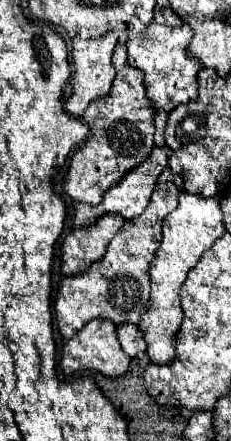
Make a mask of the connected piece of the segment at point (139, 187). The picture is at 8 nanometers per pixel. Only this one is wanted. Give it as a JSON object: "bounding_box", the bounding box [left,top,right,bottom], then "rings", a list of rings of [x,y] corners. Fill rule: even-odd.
{"bounding_box":[73,147,173,227],"rings":[[[155,147],[149,155],[149,159],[145,159],[145,163],[137,165],[133,171],[129,171],[129,175],[125,175],[125,179],[121,179],[121,183],[117,183],[117,187],[111,187],[107,193],[105,193],[105,199],[101,201],[101,205],[97,207],[91,207],[87,203],[75,203],[75,219],[73,219],[73,225],[75,227],[83,227],[83,225],[89,225],[93,219],[97,219],[97,215],[105,215],[105,213],[119,213],[119,215],[125,215],[127,219],[133,219],[137,215],[141,215],[145,211],[145,207],[149,205],[149,199],[155,191],[155,185],[157,185],[157,179],[161,175],[161,171],[167,167],[169,163],[169,157],[173,155],[173,151],[169,151],[169,147]]]}

